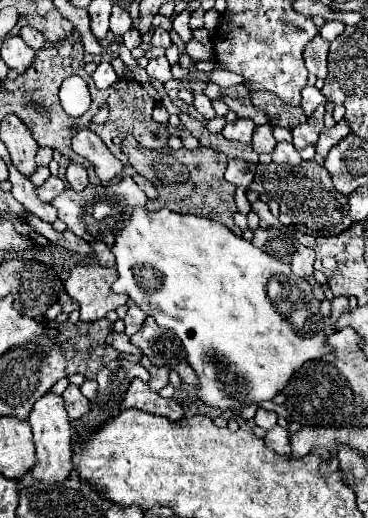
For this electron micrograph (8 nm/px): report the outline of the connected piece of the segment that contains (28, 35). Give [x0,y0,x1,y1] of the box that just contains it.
[20,27,46,49]

